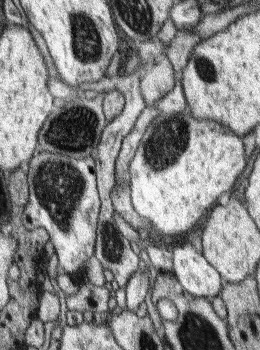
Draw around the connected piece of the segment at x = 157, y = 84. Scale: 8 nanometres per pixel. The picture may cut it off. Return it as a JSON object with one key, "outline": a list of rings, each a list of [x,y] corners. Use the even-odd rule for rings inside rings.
{"outline":[[[166,55],[155,64],[150,65],[144,72],[141,80],[141,91],[145,98],[145,103],[154,105],[157,101],[160,101],[166,93],[169,93],[173,89],[173,86],[176,84],[176,76],[179,78],[171,60]]]}

